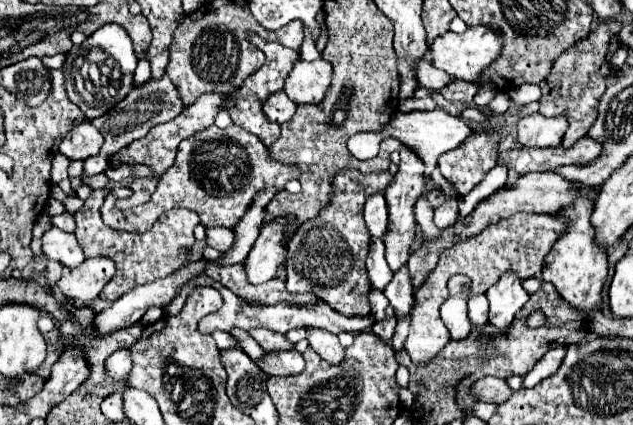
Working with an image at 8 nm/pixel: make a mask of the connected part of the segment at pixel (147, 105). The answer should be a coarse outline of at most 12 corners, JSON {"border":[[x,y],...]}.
{"border":[[169,77],[145,83],[89,123],[101,153],[85,175],[103,173],[107,157],[143,139],[183,111]]}

